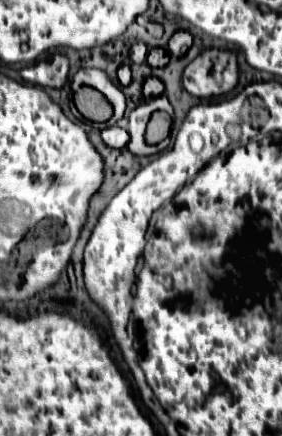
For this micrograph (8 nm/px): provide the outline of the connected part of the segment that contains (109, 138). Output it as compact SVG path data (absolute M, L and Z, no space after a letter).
M111 126L111 128L103 130L103 132L101 132L101 138L103 138L103 142L105 142L107 146L111 146L111 148L125 148L127 142L129 142L127 130L123 130L123 128L119 128L119 126Z

